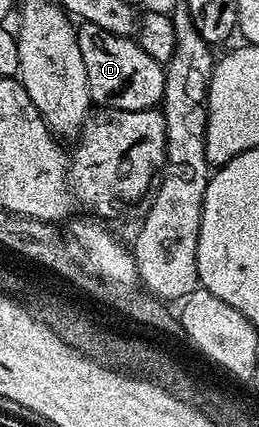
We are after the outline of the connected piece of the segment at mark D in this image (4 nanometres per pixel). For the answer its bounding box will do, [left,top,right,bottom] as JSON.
[76,22,166,112]

